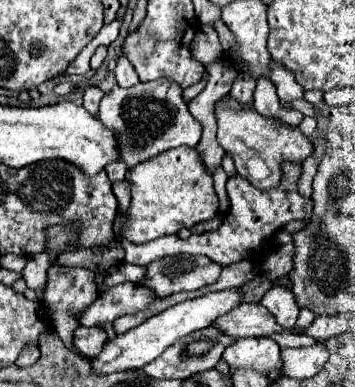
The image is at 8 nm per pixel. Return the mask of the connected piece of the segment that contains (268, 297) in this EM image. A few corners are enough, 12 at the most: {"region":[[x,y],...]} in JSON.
{"region":[[277,282],[261,302],[285,328],[295,326],[299,306],[291,288]]}

